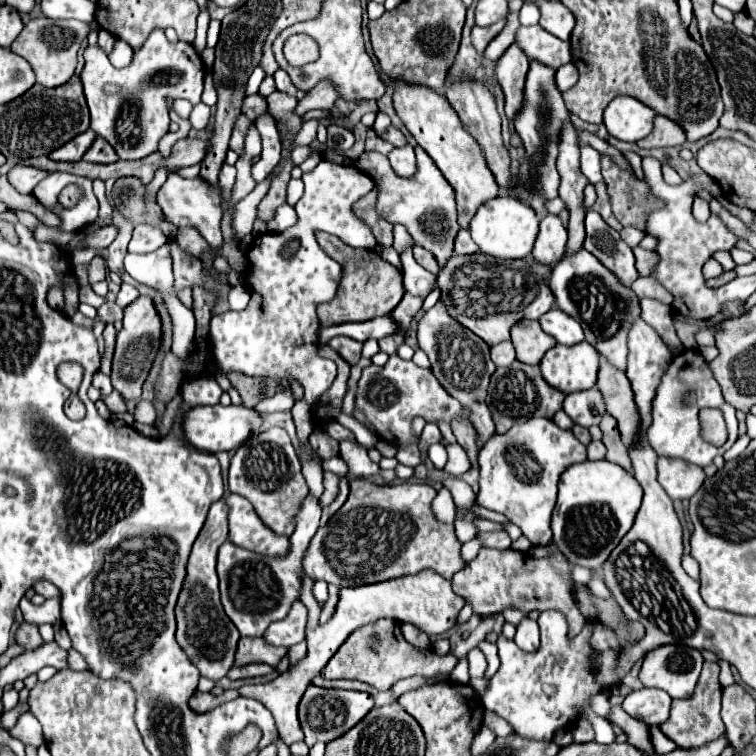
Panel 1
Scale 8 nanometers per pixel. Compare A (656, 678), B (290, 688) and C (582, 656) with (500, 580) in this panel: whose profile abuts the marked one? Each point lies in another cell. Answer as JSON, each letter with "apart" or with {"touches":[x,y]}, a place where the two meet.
{"A":"apart","B":{"touches":[457,593]},"C":{"touches":[559,611]}}

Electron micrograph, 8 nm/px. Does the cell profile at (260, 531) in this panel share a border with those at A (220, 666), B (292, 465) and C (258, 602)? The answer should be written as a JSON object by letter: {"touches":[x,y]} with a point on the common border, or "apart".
{"A":{"touches":[227,516]},"B":{"touches":[258,515]},"C":{"touches":[258,553]}}

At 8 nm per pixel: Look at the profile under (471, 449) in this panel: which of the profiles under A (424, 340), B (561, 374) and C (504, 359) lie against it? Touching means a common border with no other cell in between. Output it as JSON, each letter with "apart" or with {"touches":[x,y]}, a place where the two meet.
{"A":{"touches":[477,435]},"B":"apart","C":"apart"}

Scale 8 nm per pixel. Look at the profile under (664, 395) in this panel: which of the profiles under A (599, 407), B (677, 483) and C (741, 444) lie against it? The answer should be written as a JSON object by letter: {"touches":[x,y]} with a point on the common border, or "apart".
{"A":"apart","B":{"touches":[682,459]},"C":{"touches":[731,446]}}

